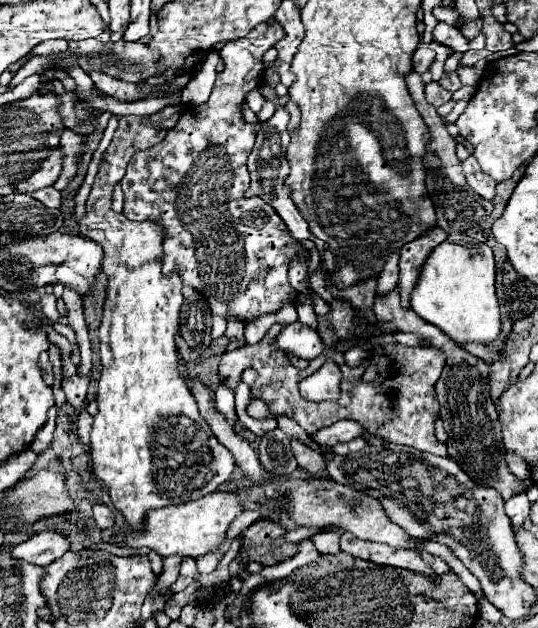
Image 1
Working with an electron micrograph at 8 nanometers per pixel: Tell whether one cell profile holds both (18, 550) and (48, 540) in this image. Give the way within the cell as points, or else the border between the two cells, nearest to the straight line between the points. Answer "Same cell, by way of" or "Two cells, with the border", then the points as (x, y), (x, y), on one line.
Same cell, by way of (33, 549)

